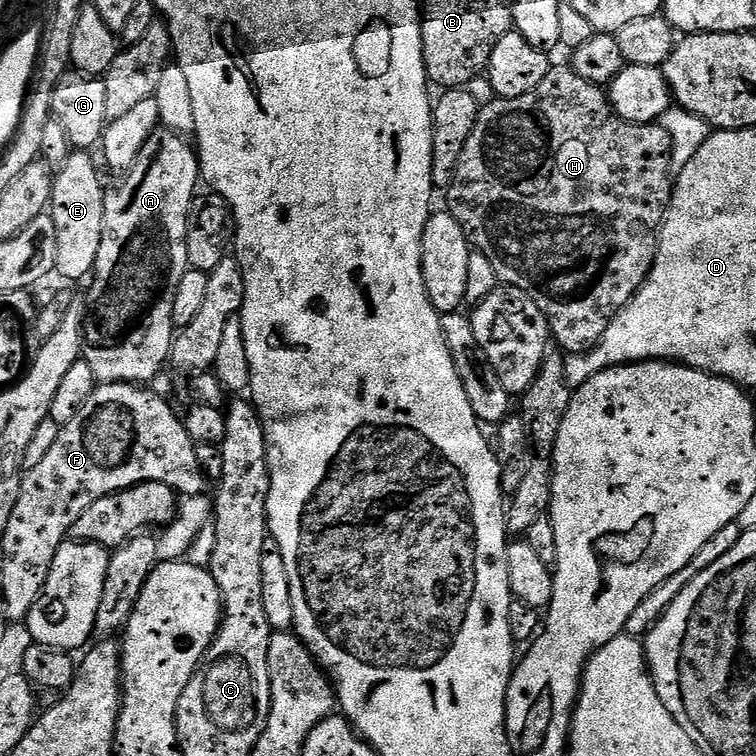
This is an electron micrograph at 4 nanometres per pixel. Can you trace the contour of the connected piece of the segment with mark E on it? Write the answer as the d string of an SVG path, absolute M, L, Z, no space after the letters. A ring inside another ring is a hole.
M76 150L55 173L52 182L50 215L58 238L56 272L68 280L91 277L96 267L98 246L102 246L104 229L104 193L106 185L100 181L100 172L92 161L93 153Z

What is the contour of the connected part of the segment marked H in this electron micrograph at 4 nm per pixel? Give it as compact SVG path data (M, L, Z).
M575 74L568 76L560 76L555 78L549 78L536 87L534 92L526 94L525 96L519 96L513 100L502 100L499 98L493 99L493 104L485 103L480 110L480 121L477 123L476 129L473 130L472 136L466 142L464 147L464 153L460 155L460 161L456 167L456 176L452 180L451 188L447 189L446 196L448 196L448 204L446 204L447 211L451 212L452 216L462 226L462 230L468 236L469 245L475 251L486 254L486 258L490 258L490 262L494 266L496 271L496 279L501 285L511 286L514 288L521 288L524 292L530 292L533 294L539 294L545 301L549 300L549 304L546 304L546 311L548 313L548 322L550 325L551 335L565 348L565 353L568 354L580 354L585 350L591 349L593 346L599 344L603 339L609 327L612 325L612 320L627 305L636 297L636 291L644 284L648 279L654 262L656 261L656 247L660 244L660 229L667 217L668 207L672 204L672 190L674 187L674 165L672 163L672 139L666 129L660 127L659 123L655 124L631 124L626 122L622 117L612 109L612 102L608 99L607 91L599 84L591 84L584 76L577 76Z

